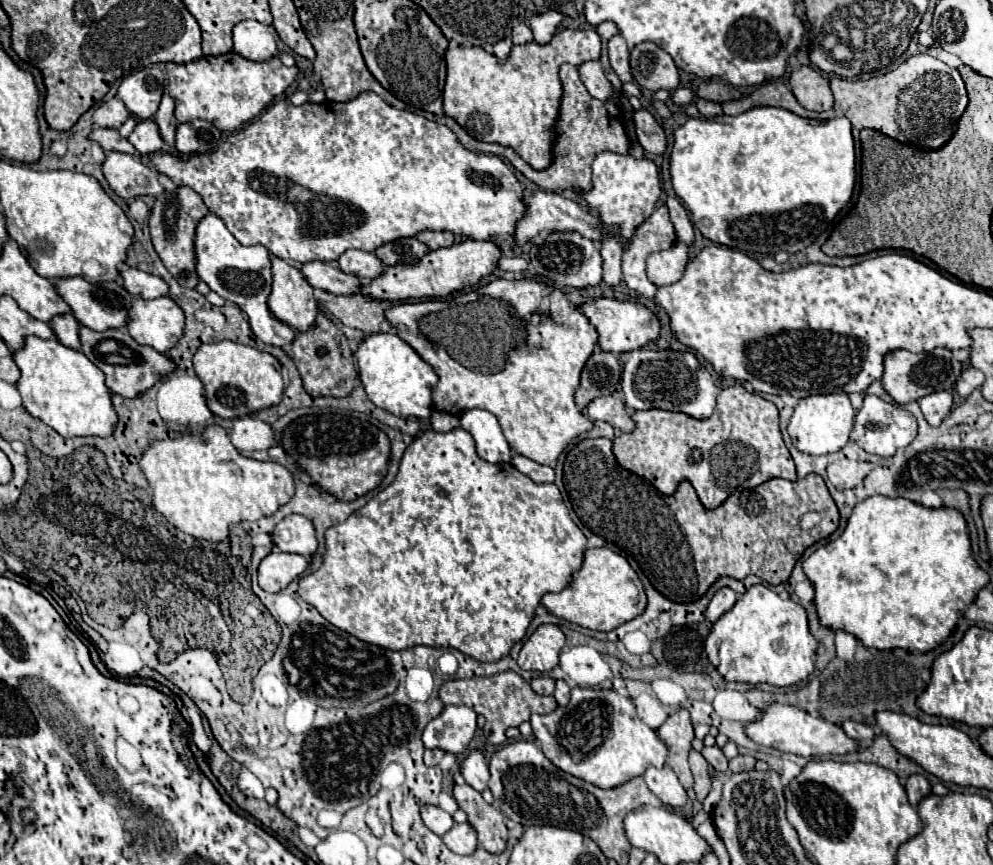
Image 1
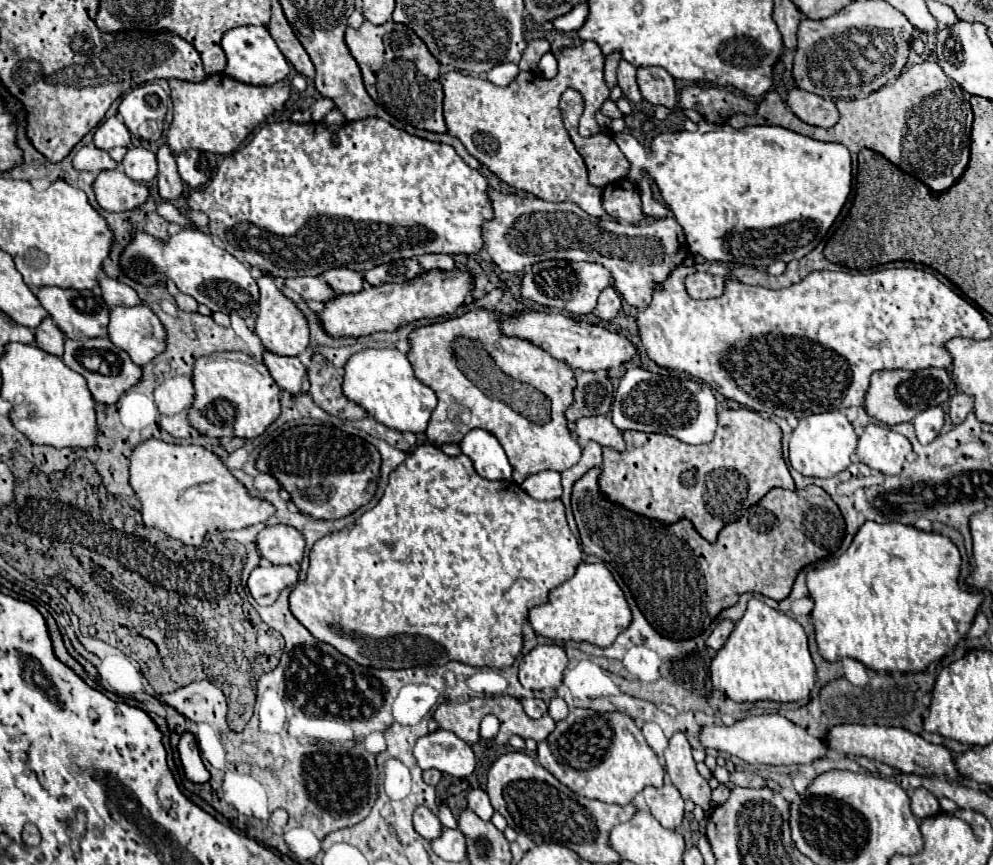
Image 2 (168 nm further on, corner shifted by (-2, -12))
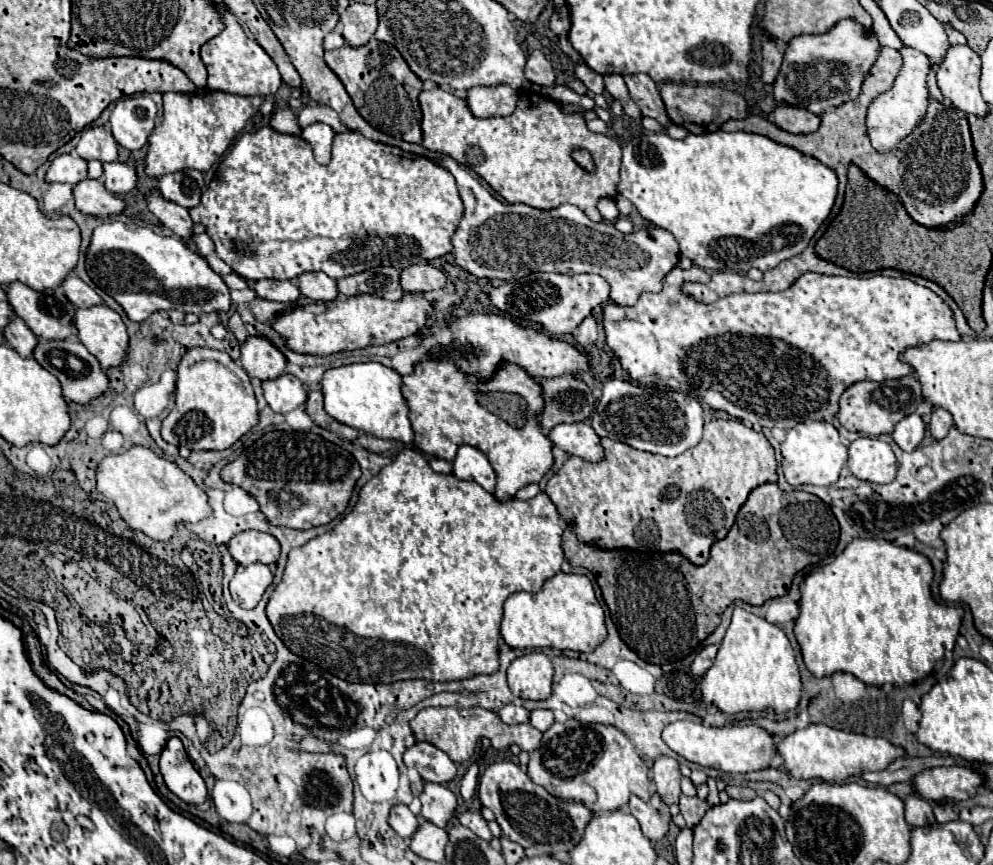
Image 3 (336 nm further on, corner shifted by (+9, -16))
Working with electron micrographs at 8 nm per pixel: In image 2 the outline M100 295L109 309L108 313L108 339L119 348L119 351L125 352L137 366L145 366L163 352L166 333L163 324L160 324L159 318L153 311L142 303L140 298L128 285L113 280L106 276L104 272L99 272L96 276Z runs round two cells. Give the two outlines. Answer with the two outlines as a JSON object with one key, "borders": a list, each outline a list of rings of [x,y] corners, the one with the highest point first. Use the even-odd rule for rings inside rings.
{"borders":[[[[103,271],[97,274],[96,279],[100,295],[108,307],[139,305],[140,298],[133,288],[109,278]]],[[[142,303],[137,306],[114,306],[108,313],[108,339],[125,352],[137,366],[145,366],[163,352],[166,333],[153,311]]]]}

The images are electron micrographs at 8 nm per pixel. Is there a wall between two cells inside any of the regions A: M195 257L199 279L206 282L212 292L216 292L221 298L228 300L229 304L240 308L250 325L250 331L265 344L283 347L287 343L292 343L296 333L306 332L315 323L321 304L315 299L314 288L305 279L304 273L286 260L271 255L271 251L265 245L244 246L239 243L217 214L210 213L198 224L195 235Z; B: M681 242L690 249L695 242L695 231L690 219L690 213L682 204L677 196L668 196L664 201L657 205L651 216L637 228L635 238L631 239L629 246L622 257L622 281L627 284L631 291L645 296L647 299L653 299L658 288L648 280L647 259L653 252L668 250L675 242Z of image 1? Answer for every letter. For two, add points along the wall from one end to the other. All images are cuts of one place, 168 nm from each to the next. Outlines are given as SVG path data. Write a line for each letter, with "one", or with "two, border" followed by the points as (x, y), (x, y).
A: two, border (272, 255), (272, 286), (267, 300), (268, 309), (296, 332)
B: two, border (664, 200), (670, 220), (676, 240)

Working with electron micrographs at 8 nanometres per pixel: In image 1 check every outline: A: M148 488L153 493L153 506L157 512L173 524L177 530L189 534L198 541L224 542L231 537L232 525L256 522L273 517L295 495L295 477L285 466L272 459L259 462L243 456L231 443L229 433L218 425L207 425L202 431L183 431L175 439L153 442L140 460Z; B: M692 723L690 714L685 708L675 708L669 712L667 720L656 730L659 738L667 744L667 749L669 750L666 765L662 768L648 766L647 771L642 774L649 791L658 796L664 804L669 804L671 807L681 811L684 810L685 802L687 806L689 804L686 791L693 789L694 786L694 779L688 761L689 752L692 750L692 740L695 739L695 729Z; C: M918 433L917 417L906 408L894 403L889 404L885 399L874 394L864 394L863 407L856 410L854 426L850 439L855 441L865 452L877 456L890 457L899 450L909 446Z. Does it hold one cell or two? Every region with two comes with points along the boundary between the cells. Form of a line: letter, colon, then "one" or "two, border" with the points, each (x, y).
A: one
B: two, border (666, 765), (673, 770), (678, 782), (685, 791)
C: one

